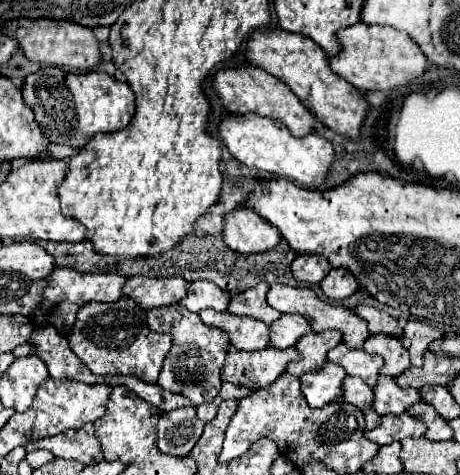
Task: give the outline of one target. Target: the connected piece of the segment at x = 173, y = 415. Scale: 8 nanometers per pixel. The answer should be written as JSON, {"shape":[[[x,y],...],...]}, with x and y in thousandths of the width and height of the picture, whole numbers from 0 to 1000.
{"shape":[[[426,853],[374,861],[343,886],[343,945],[365,958],[400,962],[443,907],[443,886],[426,874]]]}

